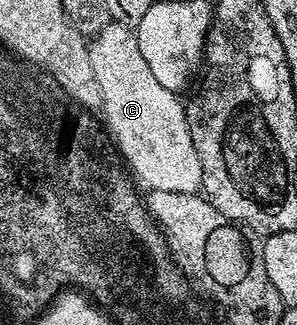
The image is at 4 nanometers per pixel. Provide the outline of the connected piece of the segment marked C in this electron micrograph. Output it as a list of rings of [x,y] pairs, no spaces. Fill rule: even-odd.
[[[108,22],[90,41],[89,62],[93,66],[97,100],[103,103],[101,120],[105,125],[106,135],[115,139],[115,144],[123,155],[122,163],[129,169],[130,175],[140,185],[143,183],[144,189],[152,192],[198,193],[203,183],[201,162],[197,158],[197,150],[193,150],[184,101],[179,101],[180,97],[176,93],[165,90],[165,86],[161,86],[157,78],[153,78],[153,70],[149,70],[149,62],[145,62],[141,55],[134,31],[126,24]]]

